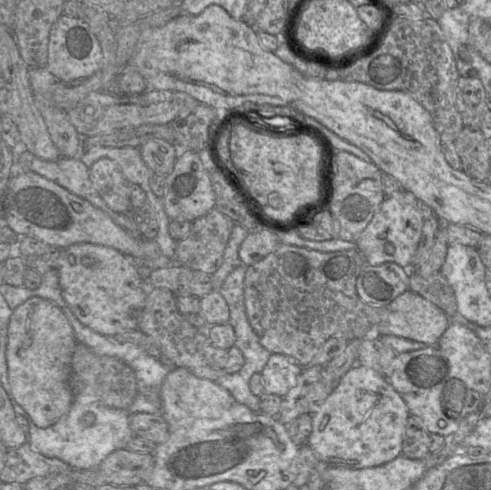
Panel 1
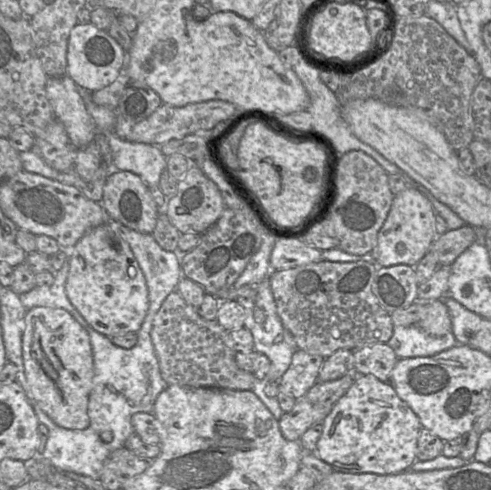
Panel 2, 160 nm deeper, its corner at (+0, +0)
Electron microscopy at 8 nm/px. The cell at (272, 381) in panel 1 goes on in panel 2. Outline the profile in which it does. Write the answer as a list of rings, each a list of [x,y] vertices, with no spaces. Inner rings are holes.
[[[297,349],[289,368],[278,381],[280,393],[295,399],[305,397],[318,382],[319,371],[324,360],[319,355]]]

